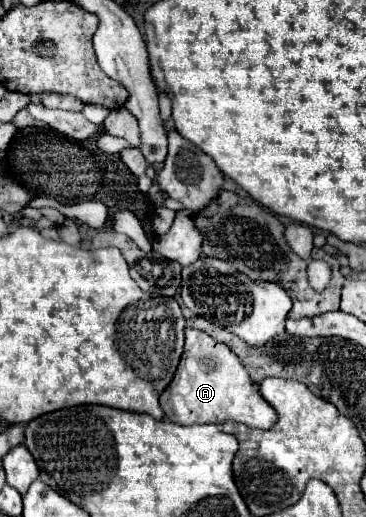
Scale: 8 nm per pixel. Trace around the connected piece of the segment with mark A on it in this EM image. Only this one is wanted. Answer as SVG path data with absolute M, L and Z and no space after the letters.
M187 327L185 337L185 351L177 373L171 385L165 389L165 395L161 395L165 417L177 425L219 425L231 419L257 429L273 427L277 413L273 411L273 407L269 407L269 403L265 403L265 399L261 399L257 385L251 381L245 365L239 363L239 357L227 345L215 341L211 335L199 329Z

